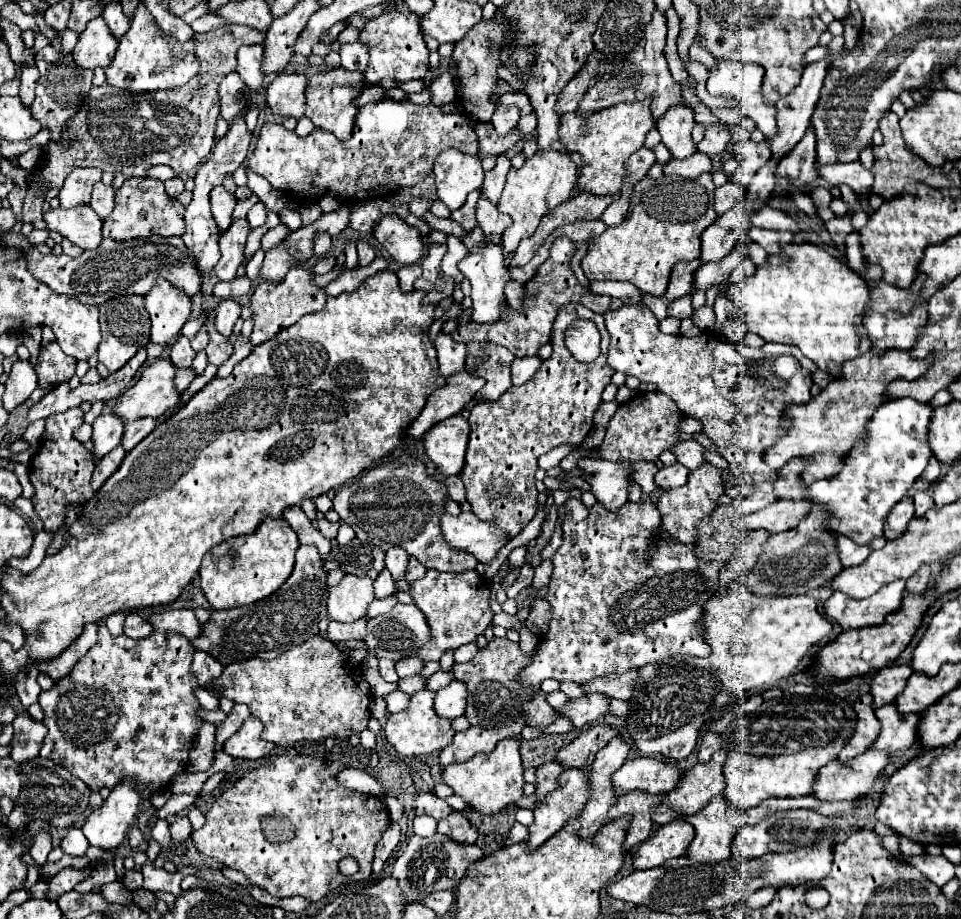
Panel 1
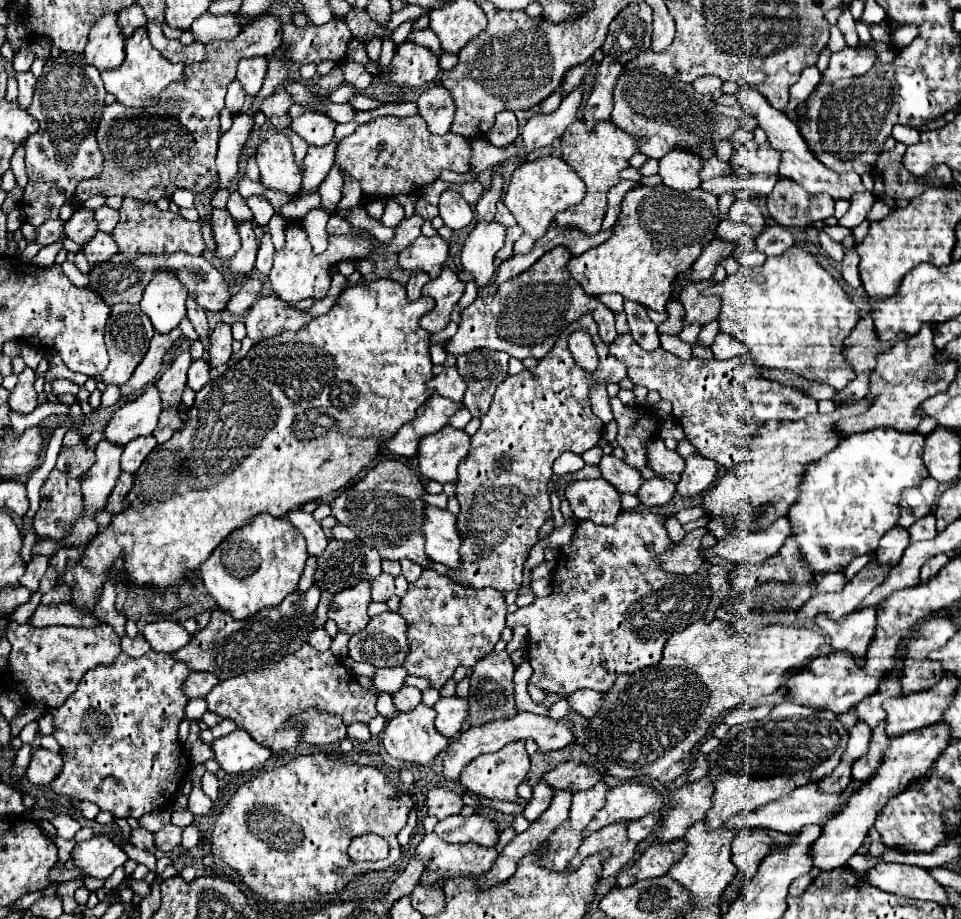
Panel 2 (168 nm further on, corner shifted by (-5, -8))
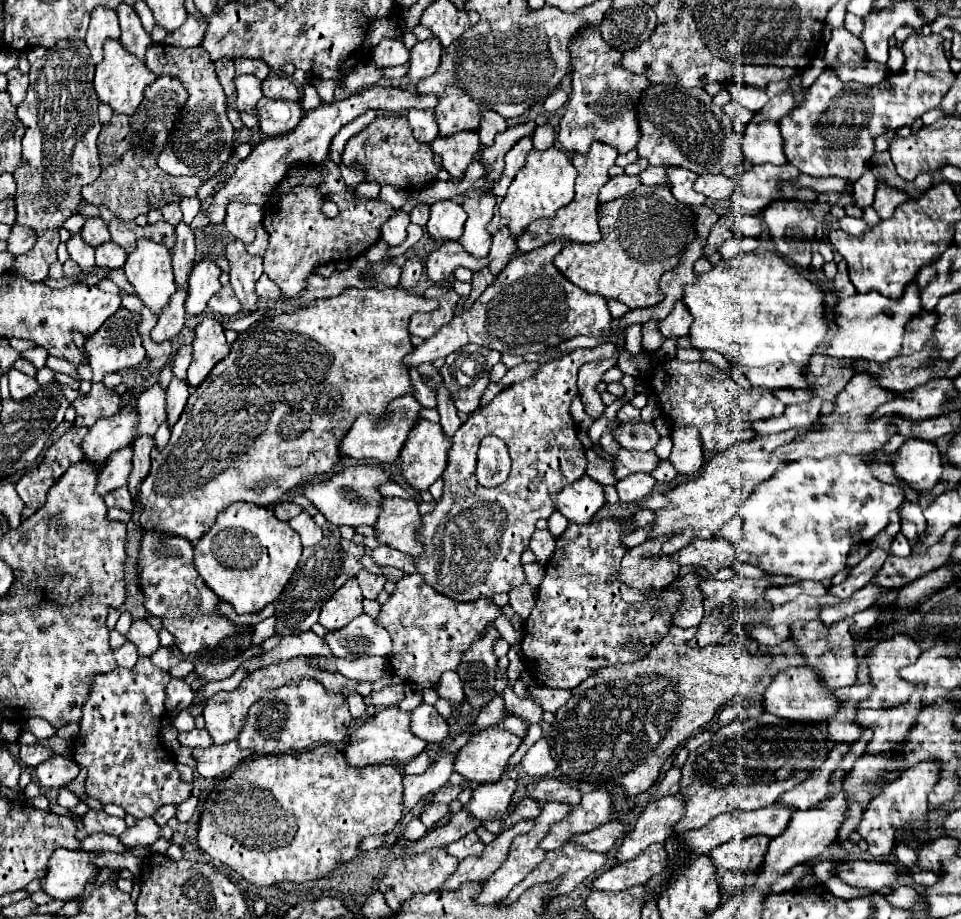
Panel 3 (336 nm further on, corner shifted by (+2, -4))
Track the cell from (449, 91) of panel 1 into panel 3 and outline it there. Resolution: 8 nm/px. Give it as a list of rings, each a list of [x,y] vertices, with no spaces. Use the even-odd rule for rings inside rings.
[[[410,110],[408,122],[410,122],[410,126],[414,130],[414,138],[418,142],[432,142],[434,138],[438,138],[436,116],[430,110]]]

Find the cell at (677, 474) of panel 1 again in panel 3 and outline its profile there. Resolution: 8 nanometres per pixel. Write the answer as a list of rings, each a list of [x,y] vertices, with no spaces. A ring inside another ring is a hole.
[[[636,472],[636,474],[630,474],[624,480],[620,480],[616,484],[616,490],[618,490],[620,502],[634,504],[634,502],[640,502],[642,498],[646,498],[652,492],[654,484],[656,484],[656,480],[650,474]]]

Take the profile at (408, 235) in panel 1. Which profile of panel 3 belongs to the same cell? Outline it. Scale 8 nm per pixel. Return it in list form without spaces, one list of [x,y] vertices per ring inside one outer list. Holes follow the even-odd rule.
[[[442,242],[440,246],[434,248],[434,252],[428,256],[426,272],[428,278],[434,284],[446,282],[458,266],[468,268],[472,272],[478,272],[490,264],[490,258],[474,258],[470,256],[458,242]]]

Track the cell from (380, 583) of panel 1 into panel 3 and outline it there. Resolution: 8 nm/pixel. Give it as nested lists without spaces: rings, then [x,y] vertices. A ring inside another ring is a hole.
[[[360,570],[356,580],[360,584],[360,590],[362,590],[364,598],[368,598],[368,600],[376,600],[378,594],[384,590],[384,582],[386,582],[386,578],[382,574],[376,576],[376,574],[370,574],[366,570]]]

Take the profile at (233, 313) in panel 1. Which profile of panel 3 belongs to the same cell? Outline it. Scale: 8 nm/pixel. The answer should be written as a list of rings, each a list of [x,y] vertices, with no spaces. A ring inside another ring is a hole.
[[[204,318],[196,328],[196,338],[192,342],[192,364],[186,374],[188,388],[200,386],[200,382],[210,374],[220,358],[228,354],[224,328],[214,318]]]

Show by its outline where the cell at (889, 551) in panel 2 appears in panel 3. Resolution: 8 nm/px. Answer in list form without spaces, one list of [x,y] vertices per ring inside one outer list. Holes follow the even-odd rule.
[[[874,548],[858,566],[852,568],[852,574],[842,584],[828,586],[828,594],[836,596],[840,600],[852,596],[856,590],[860,590],[862,586],[866,586],[872,580],[872,576],[882,568],[886,558],[888,558],[886,552],[882,552],[880,548]]]

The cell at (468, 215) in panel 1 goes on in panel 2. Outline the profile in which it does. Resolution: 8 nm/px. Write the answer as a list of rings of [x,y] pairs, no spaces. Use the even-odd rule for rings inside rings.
[[[499,174],[493,176],[493,184],[489,190],[483,192],[483,196],[475,204],[475,218],[477,222],[493,222],[495,218],[495,202],[501,198],[503,180]]]

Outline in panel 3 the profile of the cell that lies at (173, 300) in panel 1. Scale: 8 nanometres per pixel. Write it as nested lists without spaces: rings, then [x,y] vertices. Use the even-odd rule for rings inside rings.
[[[142,238],[136,242],[136,248],[128,254],[128,260],[124,264],[124,272],[126,272],[128,282],[134,286],[140,300],[144,302],[144,306],[148,306],[154,314],[160,314],[160,310],[164,310],[164,304],[168,304],[168,298],[176,290],[170,250],[164,244],[156,244],[152,240]]]

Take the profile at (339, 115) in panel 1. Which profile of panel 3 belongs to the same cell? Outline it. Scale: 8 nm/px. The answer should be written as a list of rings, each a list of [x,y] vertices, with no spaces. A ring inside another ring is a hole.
[[[260,100],[258,102],[258,126],[264,136],[288,134],[302,118],[302,110],[296,102],[284,100]]]

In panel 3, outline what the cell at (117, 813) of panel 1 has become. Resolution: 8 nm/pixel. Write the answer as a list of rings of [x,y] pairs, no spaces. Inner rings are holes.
[[[56,850],[50,858],[48,872],[42,878],[42,890],[54,900],[76,900],[84,892],[84,884],[98,874],[100,868],[90,864],[92,852]]]

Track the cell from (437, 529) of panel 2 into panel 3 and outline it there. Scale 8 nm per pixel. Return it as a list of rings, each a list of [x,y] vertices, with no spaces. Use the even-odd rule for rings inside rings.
[[[402,498],[380,500],[380,514],[374,524],[376,530],[374,538],[380,544],[416,556],[420,554],[420,544],[416,544],[418,528],[420,528],[420,512],[414,500]]]

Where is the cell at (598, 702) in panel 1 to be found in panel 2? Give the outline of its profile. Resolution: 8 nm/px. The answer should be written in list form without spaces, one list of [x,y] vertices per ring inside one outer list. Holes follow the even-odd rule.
[[[519,712],[515,718],[511,720],[499,720],[499,722],[491,722],[491,724],[483,724],[483,726],[475,726],[469,728],[467,732],[459,734],[455,740],[451,740],[451,744],[445,750],[445,758],[443,758],[443,774],[447,780],[459,780],[461,770],[477,756],[481,754],[489,754],[489,752],[497,752],[501,750],[505,744],[515,742],[515,740],[525,740],[525,738],[533,738],[539,744],[541,752],[549,752],[549,750],[559,750],[565,748],[567,744],[571,744],[575,740],[573,736],[573,722],[569,718],[559,718],[553,720],[549,716],[539,716],[533,712]]]

